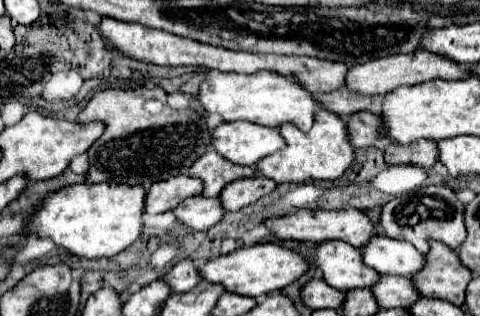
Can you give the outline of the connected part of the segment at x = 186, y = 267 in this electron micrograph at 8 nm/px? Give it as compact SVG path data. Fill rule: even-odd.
M182 259L172 269L168 269L162 279L168 283L172 293L184 293L200 283L200 273L190 259Z

